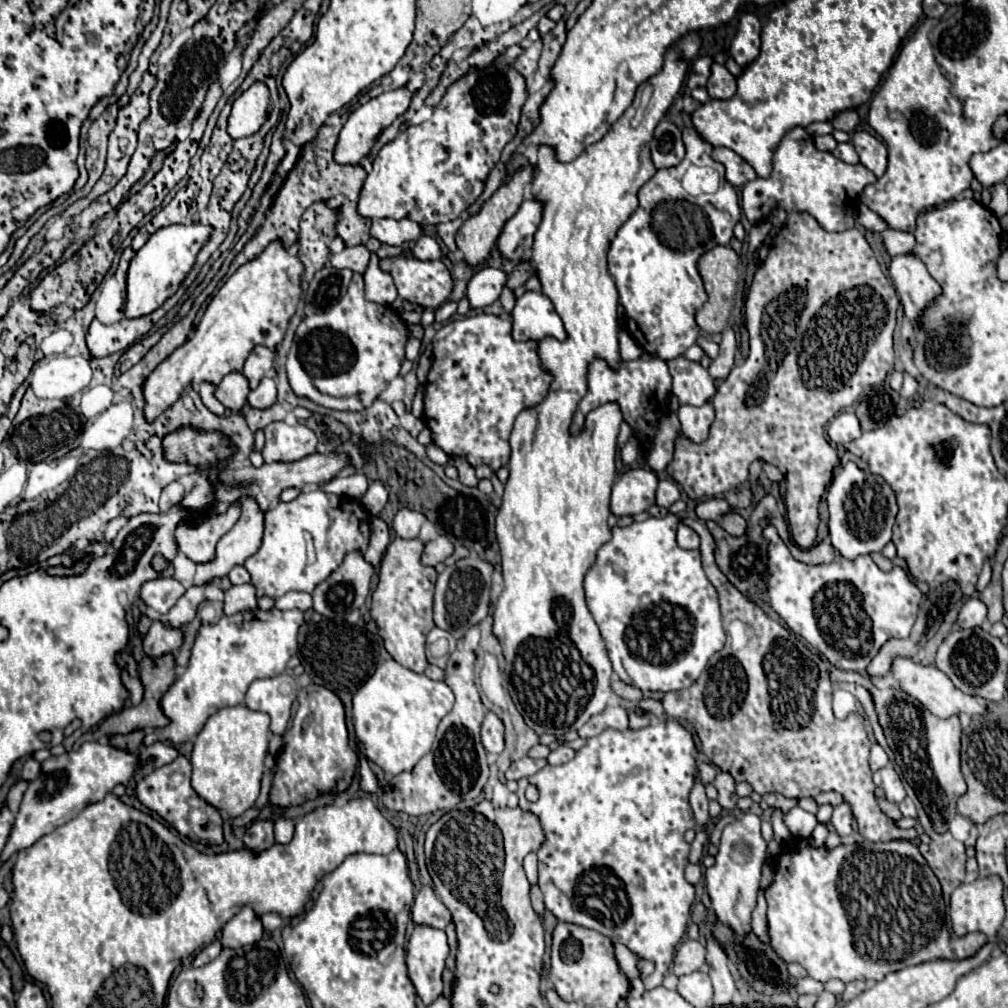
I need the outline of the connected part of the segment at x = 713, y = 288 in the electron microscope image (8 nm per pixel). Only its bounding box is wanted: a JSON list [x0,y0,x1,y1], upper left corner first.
[697,247,739,333]

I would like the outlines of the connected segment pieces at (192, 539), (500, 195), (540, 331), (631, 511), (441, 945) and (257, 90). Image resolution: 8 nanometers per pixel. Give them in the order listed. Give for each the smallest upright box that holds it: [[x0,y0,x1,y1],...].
[[177,507,241,563],[457,167,533,267],[511,291,567,341],[611,467,657,517],[407,925,449,1005],[227,81,271,139]]

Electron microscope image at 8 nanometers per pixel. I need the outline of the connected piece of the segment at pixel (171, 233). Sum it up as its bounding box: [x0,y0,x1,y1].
[125,223,213,317]

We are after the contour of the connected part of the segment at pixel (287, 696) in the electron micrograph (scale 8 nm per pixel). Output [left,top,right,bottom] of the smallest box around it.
[245,673,297,735]

